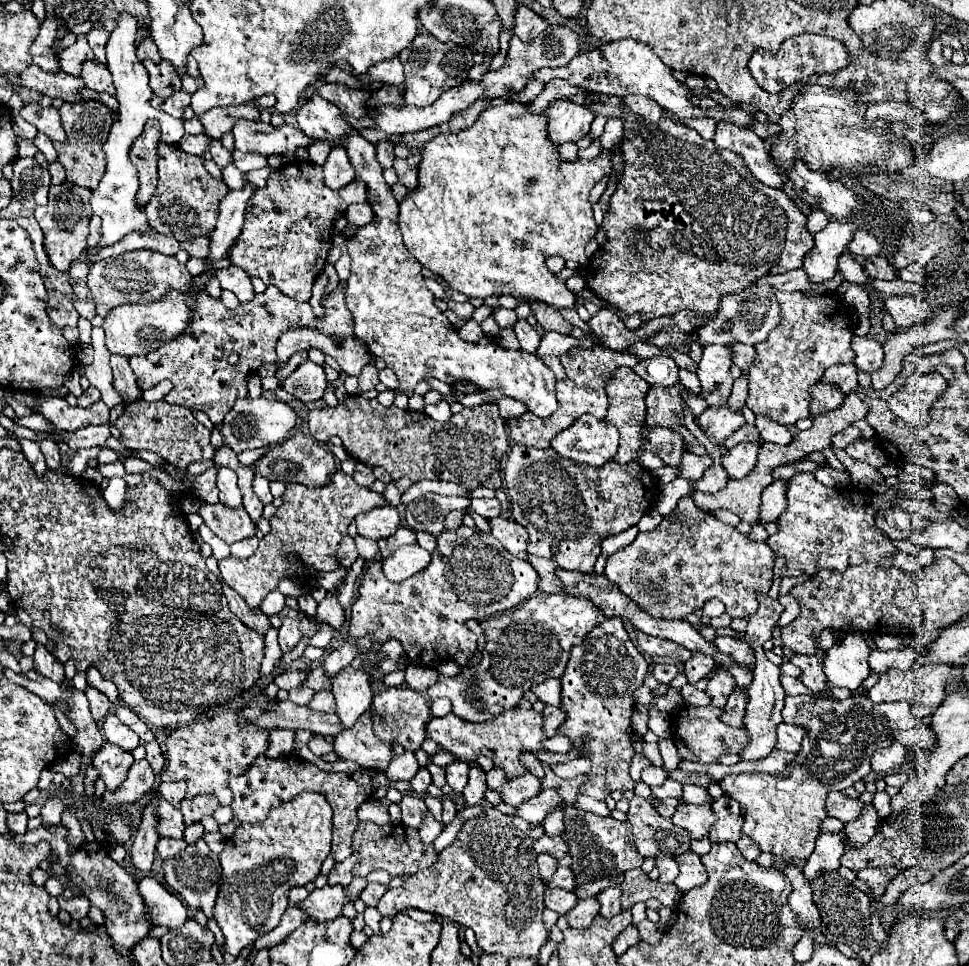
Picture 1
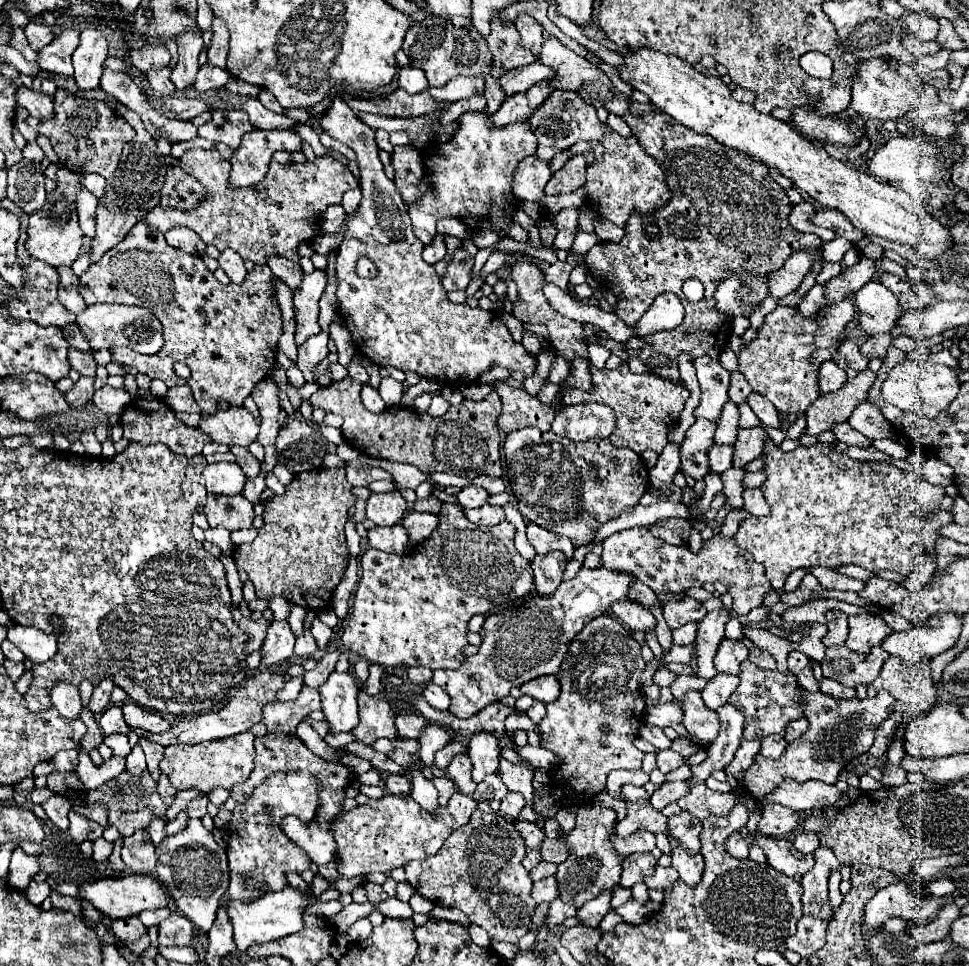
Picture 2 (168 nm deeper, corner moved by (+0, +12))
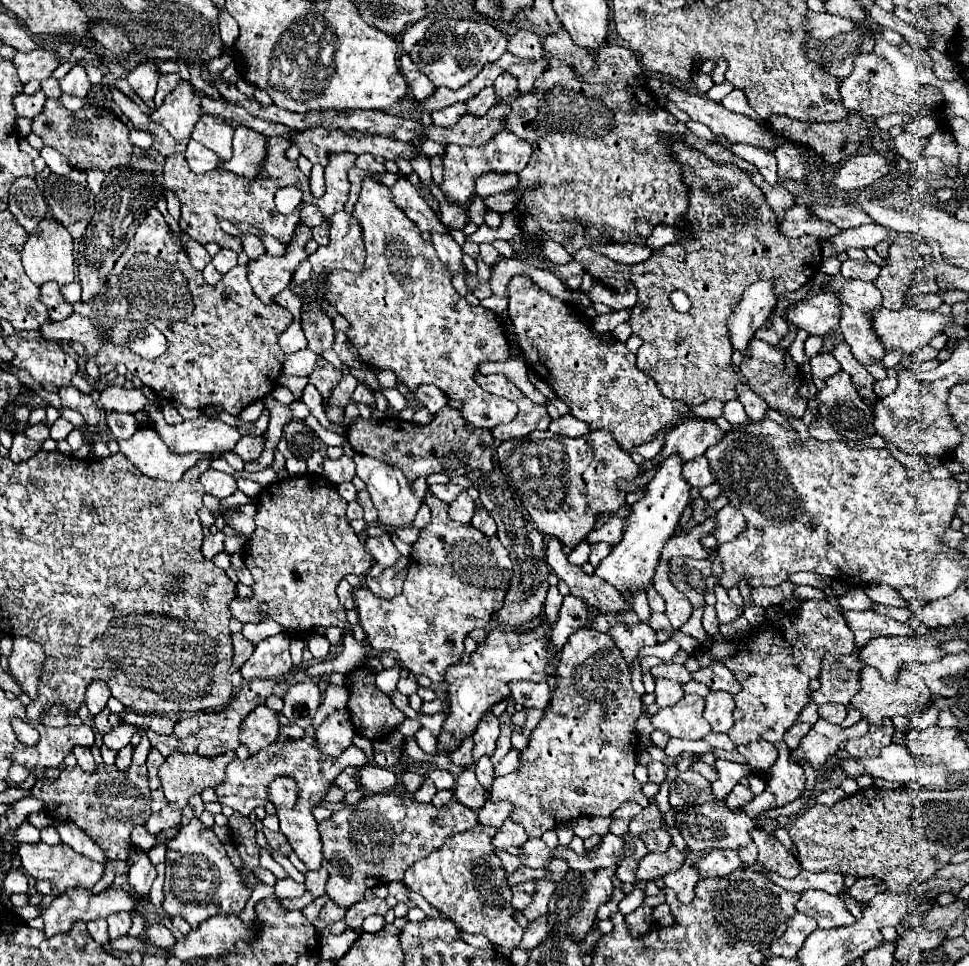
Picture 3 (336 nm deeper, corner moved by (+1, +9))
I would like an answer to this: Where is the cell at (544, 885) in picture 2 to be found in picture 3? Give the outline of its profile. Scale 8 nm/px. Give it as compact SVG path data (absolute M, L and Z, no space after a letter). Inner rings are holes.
M525 881L525 883L513 885L513 887L511 887L511 893L513 893L513 907L517 907L517 909L527 907L529 901L531 901L533 891L535 891L535 883L533 883L533 881Z

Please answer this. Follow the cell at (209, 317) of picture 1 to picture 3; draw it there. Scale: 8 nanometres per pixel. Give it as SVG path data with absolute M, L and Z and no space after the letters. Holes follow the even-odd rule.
M157 207L149 209L147 217L137 227L135 237L129 241L123 255L117 259L109 275L109 299L97 299L97 303L75 303L73 311L91 319L97 327L109 329L117 321L147 321L153 323L167 337L167 351L159 359L143 359L127 345L103 343L95 355L97 365L123 363L133 377L141 379L157 397L167 401L179 401L189 409L205 409L209 405L221 405L229 415L239 415L245 407L265 399L279 379L279 369L285 361L285 353L277 343L277 337L291 325L293 315L273 303L263 305L257 301L249 281L245 279L245 265L237 265L217 285L207 285L201 271L193 269L185 249L175 241L167 221Z

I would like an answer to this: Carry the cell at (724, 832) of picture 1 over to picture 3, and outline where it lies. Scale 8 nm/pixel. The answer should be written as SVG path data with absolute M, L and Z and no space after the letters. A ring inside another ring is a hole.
M691 769L677 773L669 787L669 803L673 807L679 809L685 805L701 805L707 801L713 801L713 791L711 783L705 777Z

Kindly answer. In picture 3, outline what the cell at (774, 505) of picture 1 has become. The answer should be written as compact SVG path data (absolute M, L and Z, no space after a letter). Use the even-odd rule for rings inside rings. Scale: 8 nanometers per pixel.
M725 505L715 515L715 519L717 519L717 527L713 529L713 537L717 539L717 545L723 545L725 541L733 541L745 529L743 515L735 511L735 507L731 505Z

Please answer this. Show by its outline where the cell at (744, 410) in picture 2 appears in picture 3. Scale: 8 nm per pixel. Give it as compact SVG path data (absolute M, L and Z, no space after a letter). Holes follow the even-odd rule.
M737 399L725 403L725 407L723 407L723 417L725 417L731 425L741 425L741 423L747 421L747 415L745 415L745 411L743 411L743 407L741 407L741 403L739 403Z

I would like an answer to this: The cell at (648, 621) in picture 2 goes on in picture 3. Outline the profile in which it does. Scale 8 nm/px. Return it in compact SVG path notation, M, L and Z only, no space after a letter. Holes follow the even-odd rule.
M551 539L547 543L547 563L553 569L553 573L565 581L571 589L571 595L583 599L587 605L599 609L601 613L621 613L627 611L627 601L623 595L603 581L597 575L585 575L581 567L575 567L567 561L567 557L561 551L563 543L559 539Z

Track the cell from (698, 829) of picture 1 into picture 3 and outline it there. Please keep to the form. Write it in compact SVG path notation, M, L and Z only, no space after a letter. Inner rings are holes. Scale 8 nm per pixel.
M671 845L669 851L665 851L665 853L649 853L637 865L635 887L639 883L649 883L649 881L653 881L669 871L675 871L677 867L683 865L683 861L685 861L685 851L677 851L675 845Z

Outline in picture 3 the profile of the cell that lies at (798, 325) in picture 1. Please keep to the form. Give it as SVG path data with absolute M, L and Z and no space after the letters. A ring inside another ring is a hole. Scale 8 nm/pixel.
M753 339L749 345L751 357L739 365L741 373L747 377L747 385L775 411L785 411L795 417L801 417L807 409L807 401L799 397L797 389L801 385L801 371L797 369L799 365L791 359L791 355L785 349L775 349L769 343L763 343L759 339Z

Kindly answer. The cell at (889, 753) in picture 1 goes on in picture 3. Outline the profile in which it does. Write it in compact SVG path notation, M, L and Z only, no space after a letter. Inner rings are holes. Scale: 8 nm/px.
M879 725L869 727L869 731L863 737L853 737L839 745L839 751L845 751L849 755L865 755L865 757L877 757L885 745L889 745L889 739L893 735L893 725Z

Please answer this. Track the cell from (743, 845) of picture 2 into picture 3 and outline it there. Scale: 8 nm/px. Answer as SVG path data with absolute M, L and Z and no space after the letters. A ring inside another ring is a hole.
M721 849L721 851L711 851L705 857L697 859L693 863L697 869L699 877L727 877L731 871L741 867L741 859L735 849Z

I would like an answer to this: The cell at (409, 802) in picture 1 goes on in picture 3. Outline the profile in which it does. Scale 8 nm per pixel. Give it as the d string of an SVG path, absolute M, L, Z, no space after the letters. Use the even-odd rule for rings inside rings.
M365 765L357 773L357 783L369 793L385 793L397 783L397 775L379 765Z

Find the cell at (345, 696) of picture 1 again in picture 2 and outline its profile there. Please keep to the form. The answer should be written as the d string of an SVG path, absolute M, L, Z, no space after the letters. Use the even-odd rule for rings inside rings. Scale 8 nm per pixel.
M332 672L320 688L322 712L330 724L330 732L350 732L358 726L358 692L360 684L350 672Z

